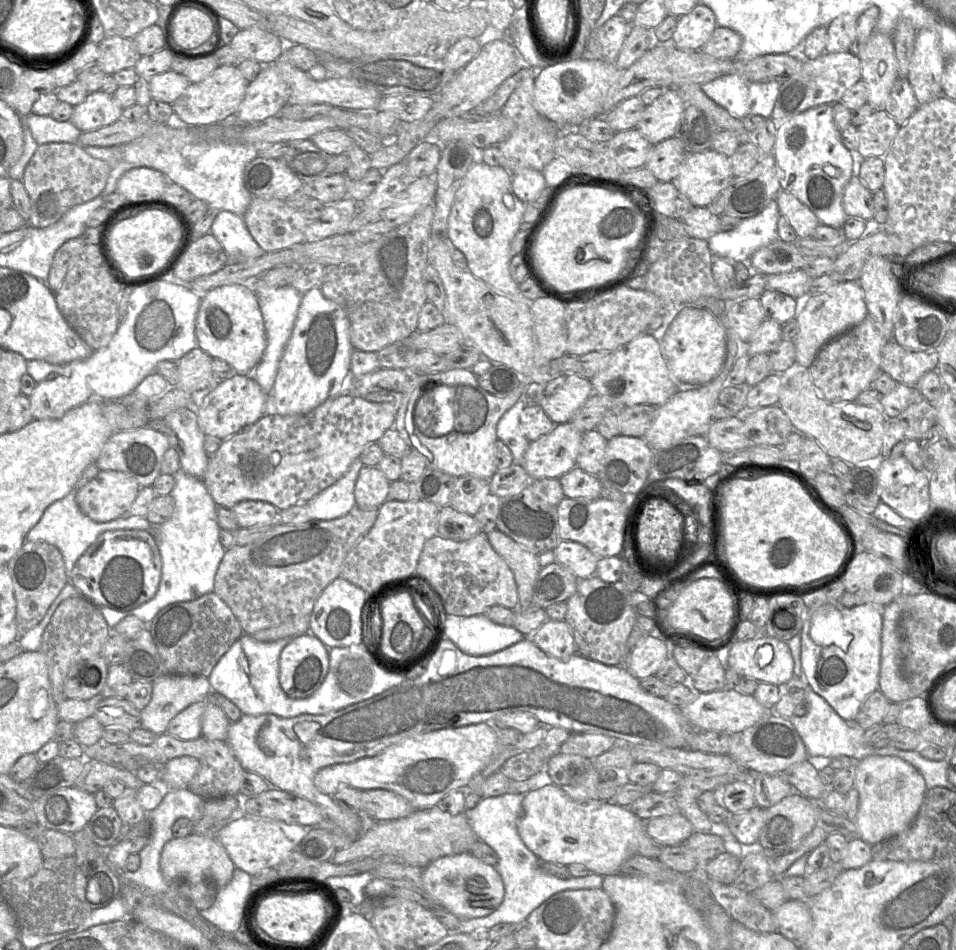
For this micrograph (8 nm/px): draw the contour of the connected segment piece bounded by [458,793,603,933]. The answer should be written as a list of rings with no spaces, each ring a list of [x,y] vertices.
[[[505,793],[495,797],[482,798],[474,808],[464,811],[477,838],[484,841],[497,854],[498,862],[495,868],[503,881],[504,897],[500,906],[490,915],[460,919],[458,926],[460,933],[489,930],[499,923],[524,924],[527,917],[536,908],[558,892],[602,887],[603,876],[598,874],[561,879],[540,871],[539,858],[524,845],[517,831],[523,797],[524,794],[521,793]]]

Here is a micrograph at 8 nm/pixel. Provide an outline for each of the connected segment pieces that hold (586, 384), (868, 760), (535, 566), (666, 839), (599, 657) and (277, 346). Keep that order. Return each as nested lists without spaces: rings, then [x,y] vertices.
[[[569,375],[553,394],[546,396],[544,391],[544,396],[538,405],[554,424],[563,424],[569,422],[574,417],[593,393],[594,390],[589,379],[577,375]]]
[[[870,755],[858,762],[853,787],[860,799],[856,836],[871,846],[908,829],[927,791],[922,775],[914,766],[901,758],[882,755]]]
[[[500,530],[487,533],[489,543],[513,572],[519,601],[512,610],[526,610],[532,605],[532,596],[541,569],[538,555],[527,550]]]
[[[682,814],[660,816],[645,821],[646,834],[664,846],[681,845],[694,831]]]
[[[596,575],[579,579],[576,591],[566,601],[567,613],[564,619],[573,634],[576,653],[605,665],[625,665],[629,653],[627,640],[637,617],[630,603],[630,593],[620,580],[615,583],[608,583]]]
[[[251,285],[251,289],[257,296],[264,319],[267,344],[260,362],[250,376],[269,394],[276,379],[280,359],[292,334],[303,294],[291,286],[274,288]]]

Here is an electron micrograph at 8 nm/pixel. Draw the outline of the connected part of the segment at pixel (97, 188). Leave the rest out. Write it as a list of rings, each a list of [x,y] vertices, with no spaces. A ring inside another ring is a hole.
[[[78,143],[39,145],[22,179],[31,200],[28,224],[45,228],[57,223],[72,208],[101,195],[109,173],[110,166],[106,162],[92,157]]]

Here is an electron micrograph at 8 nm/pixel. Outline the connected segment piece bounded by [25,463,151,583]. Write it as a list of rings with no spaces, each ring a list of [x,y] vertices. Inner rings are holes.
[[[95,463],[90,464],[87,466],[84,471],[82,472],[81,476],[77,480],[76,484],[74,485],[73,489],[63,498],[53,502],[51,505],[49,505],[44,513],[42,514],[40,520],[29,530],[29,532],[26,535],[25,541],[29,542],[35,542],[35,541],[44,541],[47,542],[59,549],[59,551],[62,554],[65,570],[66,573],[69,576],[69,583],[70,583],[70,574],[72,572],[73,567],[75,566],[75,563],[77,560],[85,553],[85,551],[95,542],[96,538],[106,531],[113,531],[113,530],[149,530],[151,528],[151,524],[149,521],[142,516],[134,516],[134,515],[124,515],[117,519],[114,519],[109,522],[105,523],[98,523],[93,520],[91,520],[89,517],[87,517],[79,508],[77,502],[76,502],[76,494],[78,490],[85,485],[89,480],[94,478],[98,473],[99,469]]]

